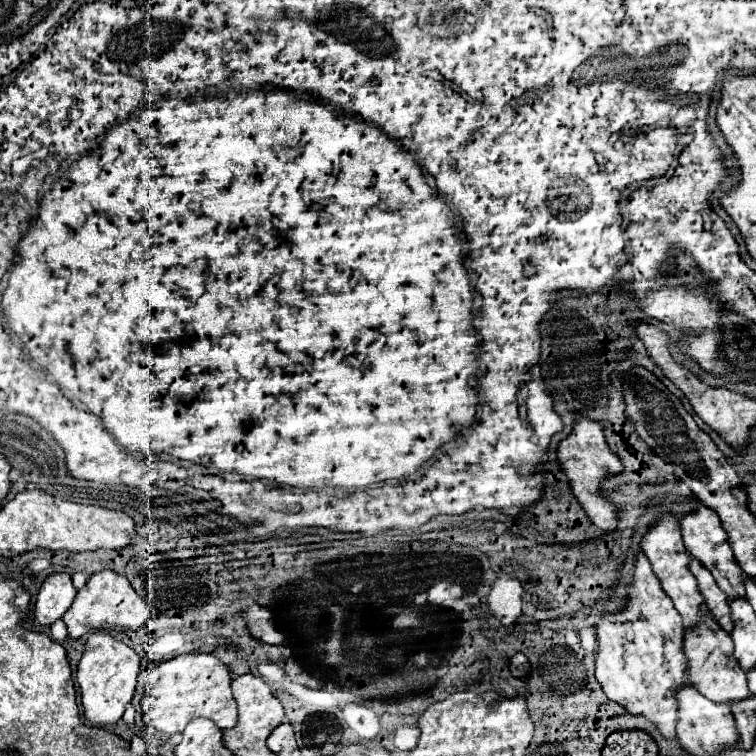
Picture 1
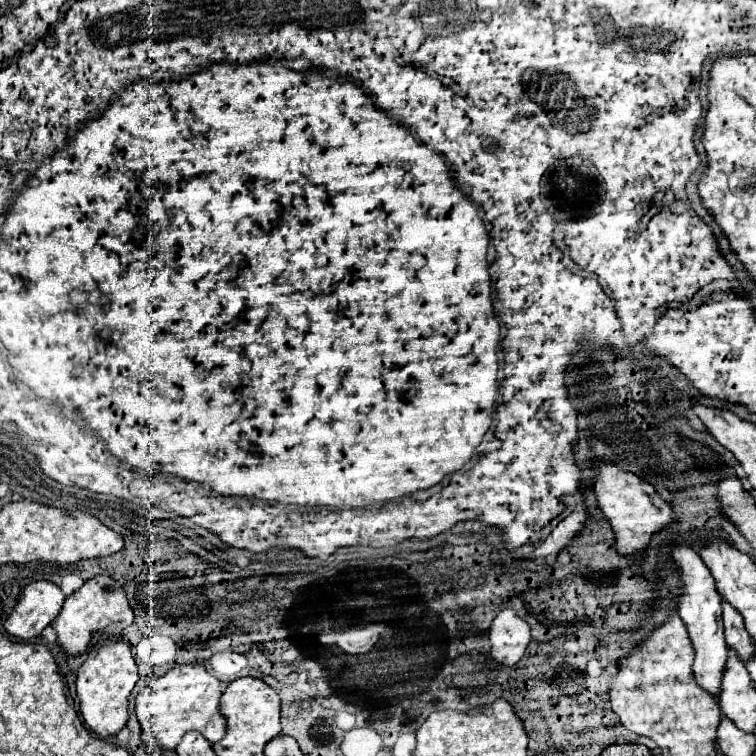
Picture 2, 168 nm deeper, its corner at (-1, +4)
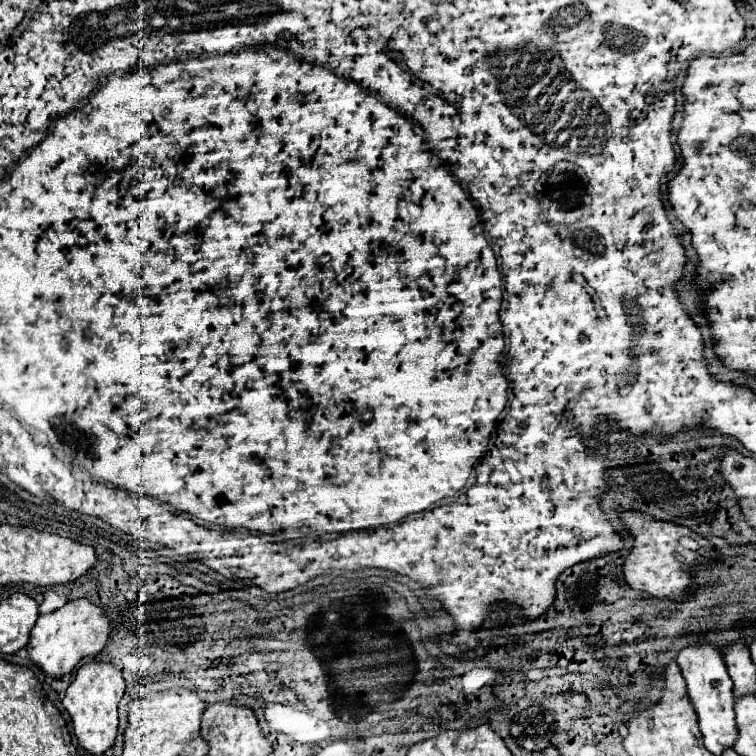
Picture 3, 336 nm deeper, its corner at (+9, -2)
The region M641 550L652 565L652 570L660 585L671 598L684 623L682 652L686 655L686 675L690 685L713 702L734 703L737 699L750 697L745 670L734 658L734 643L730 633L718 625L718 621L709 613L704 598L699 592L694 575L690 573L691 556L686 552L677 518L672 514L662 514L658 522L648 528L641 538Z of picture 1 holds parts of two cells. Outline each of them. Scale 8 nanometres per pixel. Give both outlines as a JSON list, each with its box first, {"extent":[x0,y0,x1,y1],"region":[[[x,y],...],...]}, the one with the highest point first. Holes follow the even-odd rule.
[{"extent":[641,514,709,627],"region":[[[662,514],[658,522],[648,528],[646,534],[641,538],[641,550],[652,565],[652,570],[660,585],[671,598],[680,616],[682,616],[684,627],[690,627],[698,621],[699,614],[703,611],[709,611],[705,605],[704,598],[699,592],[698,584],[694,575],[690,573],[689,562],[691,556],[686,552],[683,544],[682,534],[677,518],[672,514]]]},{"extent":[682,612,752,703],"region":[[[701,612],[697,622],[685,627],[682,652],[686,655],[686,675],[690,685],[709,700],[734,703],[737,699],[752,695],[748,689],[745,670],[742,670],[738,660],[734,658],[734,643],[730,639],[730,633],[718,625],[711,613]]]}]

